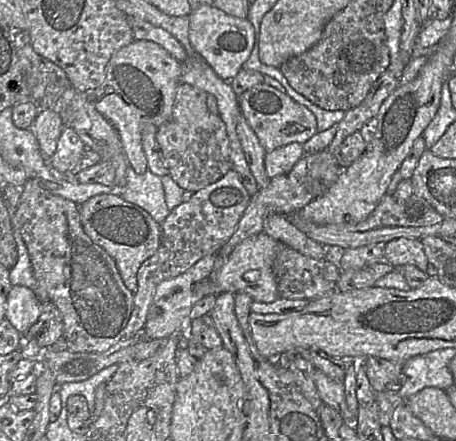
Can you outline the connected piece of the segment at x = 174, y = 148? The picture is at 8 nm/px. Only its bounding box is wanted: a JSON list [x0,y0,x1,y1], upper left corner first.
[142,82,232,192]

